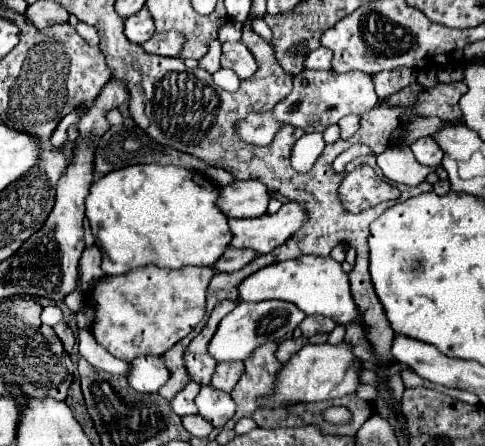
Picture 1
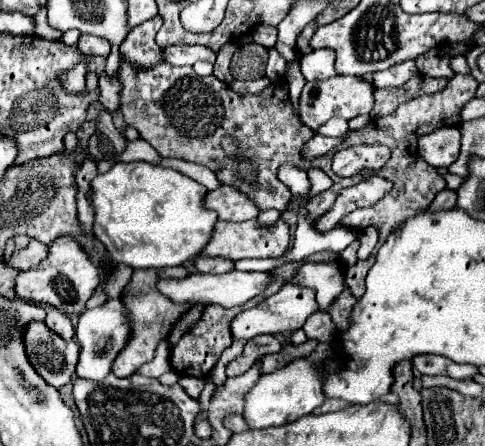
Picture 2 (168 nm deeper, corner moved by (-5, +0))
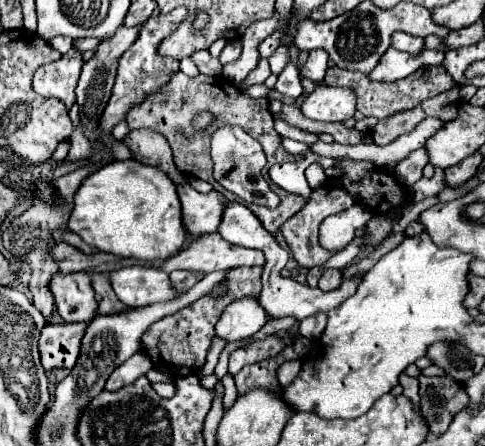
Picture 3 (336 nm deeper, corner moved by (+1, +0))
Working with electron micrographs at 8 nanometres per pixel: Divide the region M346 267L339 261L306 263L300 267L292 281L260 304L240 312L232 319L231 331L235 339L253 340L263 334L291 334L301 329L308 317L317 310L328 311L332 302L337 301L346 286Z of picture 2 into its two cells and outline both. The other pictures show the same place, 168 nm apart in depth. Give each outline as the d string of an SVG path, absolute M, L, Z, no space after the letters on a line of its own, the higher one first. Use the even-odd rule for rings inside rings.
M339 261L306 263L300 267L291 284L298 284L316 291L317 307L328 311L346 286L346 267Z
M283 284L282 288L268 298L260 301L260 304L240 312L232 319L231 331L235 339L253 340L256 336L263 334L291 334L301 329L308 317L319 310L317 307L316 291L312 288L299 286L298 284Z

